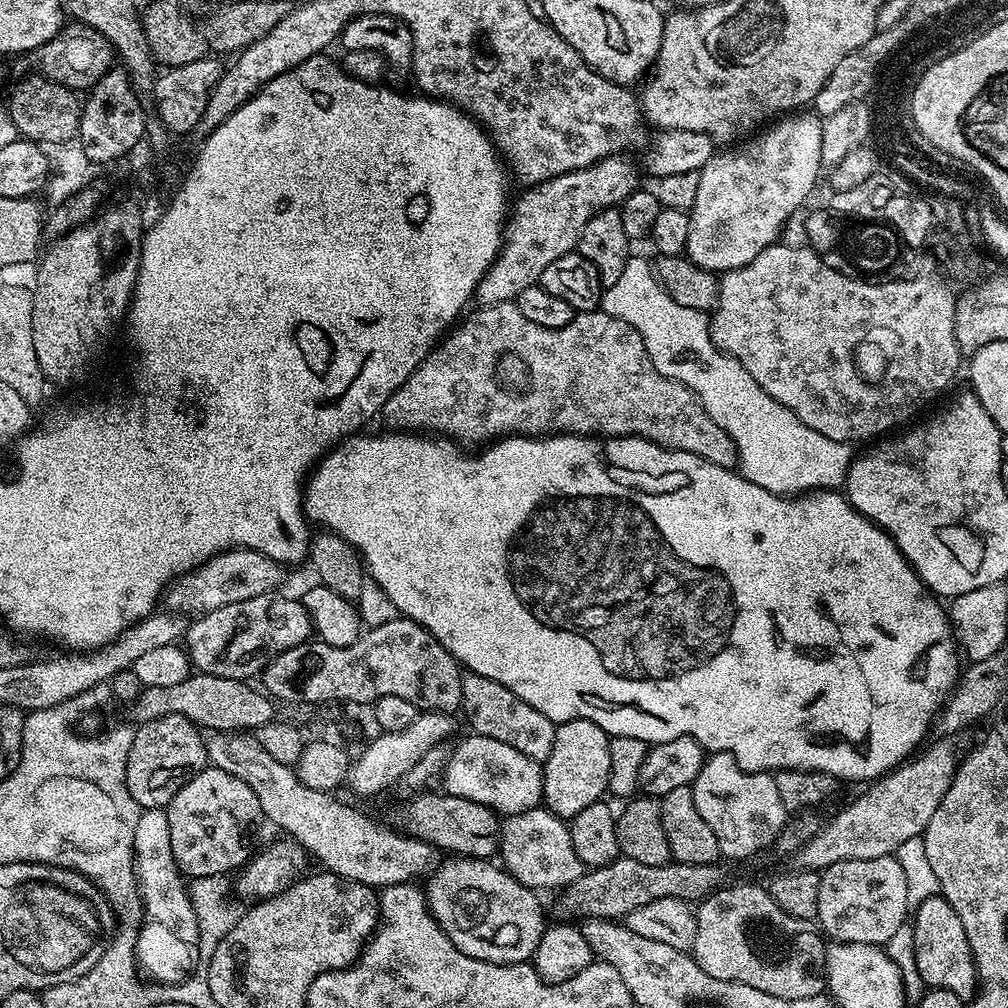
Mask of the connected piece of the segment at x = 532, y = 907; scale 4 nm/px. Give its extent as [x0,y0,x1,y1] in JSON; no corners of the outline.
[426,858,544,964]

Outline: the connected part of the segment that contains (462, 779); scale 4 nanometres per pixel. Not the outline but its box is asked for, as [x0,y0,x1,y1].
[443,734,544,814]

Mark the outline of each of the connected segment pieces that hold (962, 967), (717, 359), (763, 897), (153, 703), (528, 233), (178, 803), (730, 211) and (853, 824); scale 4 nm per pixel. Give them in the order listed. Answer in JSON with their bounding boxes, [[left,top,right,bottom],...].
[[910,894,978,1001],[600,255,854,494],[690,884,825,1000],[131,675,275,734],[475,154,637,306],[166,766,262,877],[686,110,824,274],[791,738,958,873]]

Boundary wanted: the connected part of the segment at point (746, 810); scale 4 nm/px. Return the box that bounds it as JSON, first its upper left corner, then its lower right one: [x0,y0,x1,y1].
[690,752,790,860]

